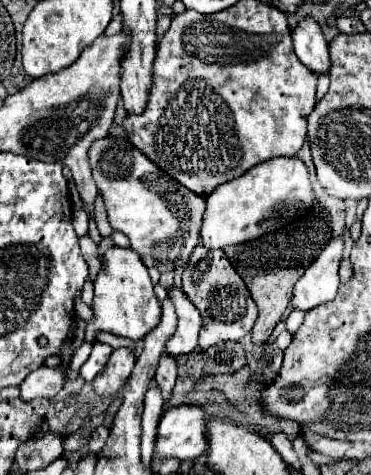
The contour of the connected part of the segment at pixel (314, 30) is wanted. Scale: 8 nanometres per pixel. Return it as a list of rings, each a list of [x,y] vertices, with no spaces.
[[[311,16],[301,18],[301,22],[291,30],[291,38],[293,38],[295,54],[305,66],[309,66],[317,74],[329,72],[327,40],[319,24]]]

